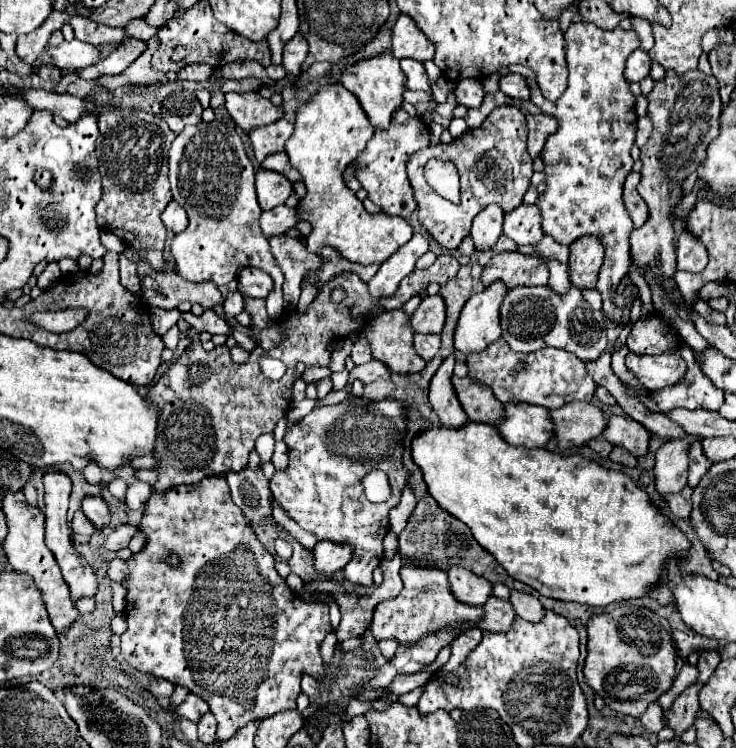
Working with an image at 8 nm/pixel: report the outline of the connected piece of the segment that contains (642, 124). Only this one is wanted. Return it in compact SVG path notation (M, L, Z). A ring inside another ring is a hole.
M641 117L639 119L639 127L637 127L637 139L635 139L635 143L639 147L643 147L645 141L649 139L649 133L651 133L651 121L649 121L649 117Z

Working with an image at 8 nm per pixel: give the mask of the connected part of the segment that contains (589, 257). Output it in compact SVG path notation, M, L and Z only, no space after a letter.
M579 237L571 245L569 277L579 289L593 289L597 283L599 269L603 265L603 249L597 237Z

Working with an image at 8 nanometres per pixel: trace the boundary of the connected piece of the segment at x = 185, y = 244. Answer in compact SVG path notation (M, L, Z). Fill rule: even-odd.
M201 121L185 127L171 145L169 151L169 181L173 199L187 211L189 227L177 233L171 241L171 253L177 265L177 273L183 279L199 283L213 281L217 287L235 281L237 269L253 265L269 273L275 281L273 291L267 297L267 313L271 319L279 319L283 307L283 271L277 265L269 241L259 229L261 207L255 195L255 165L247 157L241 137L229 129L223 121ZM189 159L197 161L197 173L203 187L189 187Z

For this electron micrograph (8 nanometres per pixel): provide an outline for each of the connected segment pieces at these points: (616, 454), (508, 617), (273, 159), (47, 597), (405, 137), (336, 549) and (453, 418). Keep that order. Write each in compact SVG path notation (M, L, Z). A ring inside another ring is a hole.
M615 447L615 449L611 451L609 459L615 461L615 463L621 463L621 465L625 465L625 467L637 467L637 459L635 459L627 449L623 449L623 447Z
M489 597L487 603L483 605L483 609L485 609L485 617L479 623L479 629L483 629L483 631L505 633L517 617L513 613L513 605L509 605L509 601L501 601L497 597Z
M273 153L269 157L265 157L265 161L261 163L263 169L269 169L269 171L277 171L281 175L285 175L291 183L295 181L301 181L301 175L289 165L289 159L287 159L287 153Z
M5 491L5 495L3 495L3 513L5 513L5 519L7 519L9 533L1 541L1 547L5 549L9 565L17 573L25 573L25 575L33 577L33 581L41 589L41 595L43 595L43 601L47 605L47 611L49 611L49 617L51 617L51 623L53 623L55 631L57 633L65 631L75 619L79 619L79 611L71 603L69 587L65 585L65 581L61 577L61 571L59 571L59 565L57 565L53 553L45 545L45 515L37 507L27 503L23 491L17 491L17 493L7 493Z
M401 109L393 115L391 127L385 131L377 129L375 135L369 139L365 151L355 159L357 179L361 181L363 189L369 193L369 199L375 205L379 205L385 213L397 215L397 217L409 217L417 209L405 165L415 151L429 145L427 141L429 135L431 133L427 131L427 125L423 121L419 121L417 117L411 117L407 111Z
M319 541L313 549L313 567L321 575L333 575L351 559L349 545L339 545L333 541Z
M455 353L449 355L433 375L429 387L429 403L439 415L441 425L461 427L467 423L467 417L465 411L461 409L461 403L457 401L457 395L453 393L453 385L451 385L453 367L455 367Z

